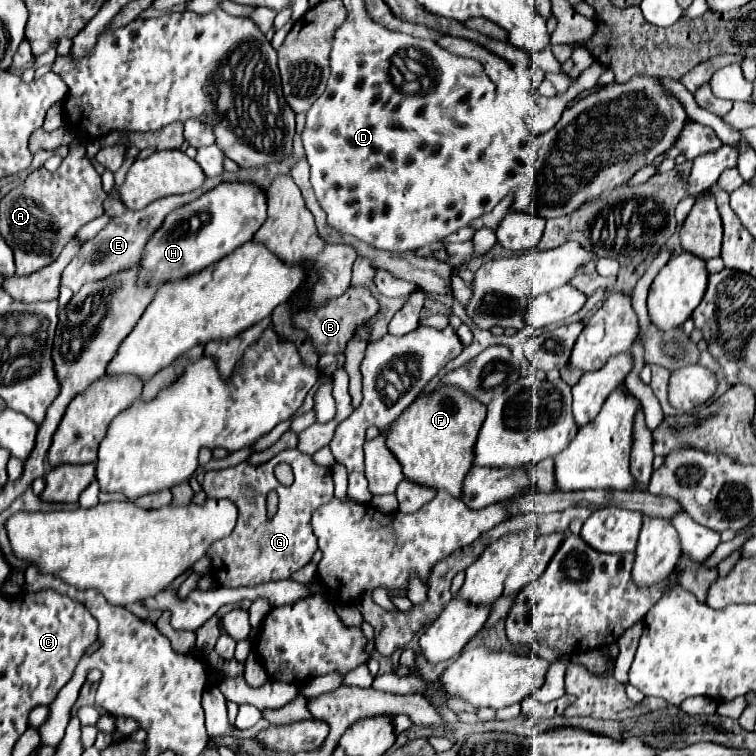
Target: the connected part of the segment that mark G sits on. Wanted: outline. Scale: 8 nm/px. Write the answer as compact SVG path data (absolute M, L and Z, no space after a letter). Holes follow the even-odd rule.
M285 449L259 467L239 463L219 471L207 471L203 489L207 497L227 497L239 507L235 531L225 539L215 541L207 551L213 559L213 573L223 587L257 587L261 583L289 579L293 571L307 565L311 555L317 551L317 539L309 523L311 513L333 499L331 469L315 465L311 457L299 449ZM281 461L289 463L295 475L295 481L289 487L283 487L273 475L275 465ZM269 491L277 491L279 495L279 511L273 519L267 519Z

